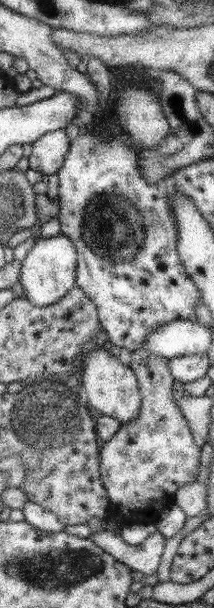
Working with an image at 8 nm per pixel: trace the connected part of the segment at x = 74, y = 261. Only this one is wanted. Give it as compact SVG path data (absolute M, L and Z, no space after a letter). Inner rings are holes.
M55 235L41 238L29 250L22 260L20 283L25 287L26 296L32 303L39 306L49 306L66 296L77 286L78 251L75 242L67 235Z

